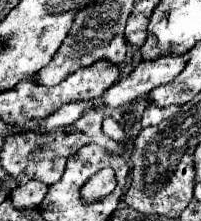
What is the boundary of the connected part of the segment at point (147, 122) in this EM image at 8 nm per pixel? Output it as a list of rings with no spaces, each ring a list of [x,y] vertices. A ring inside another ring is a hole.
[[[150,103],[150,105],[146,107],[146,111],[144,111],[144,115],[142,115],[140,123],[142,123],[142,127],[160,125],[164,119],[168,119],[168,117],[176,115],[176,113],[178,113],[178,109],[180,109],[178,105],[170,105],[170,107],[158,107],[158,105]]]

